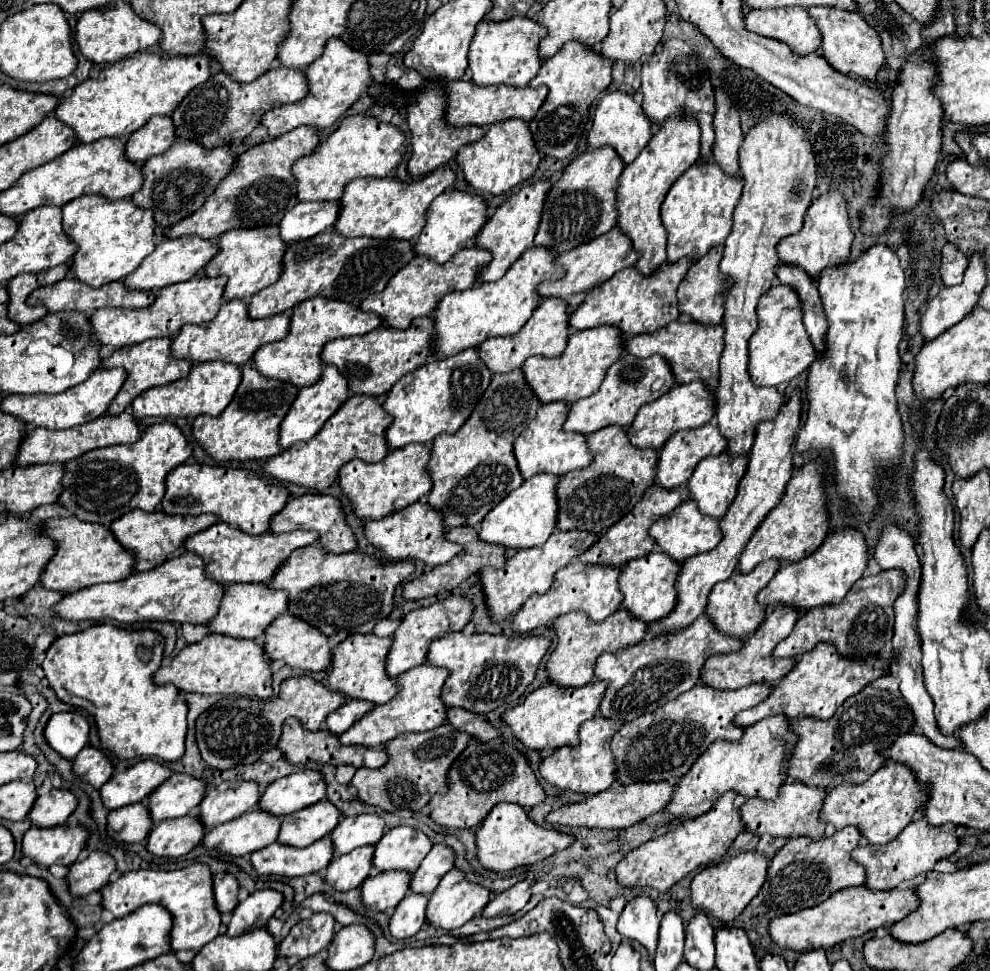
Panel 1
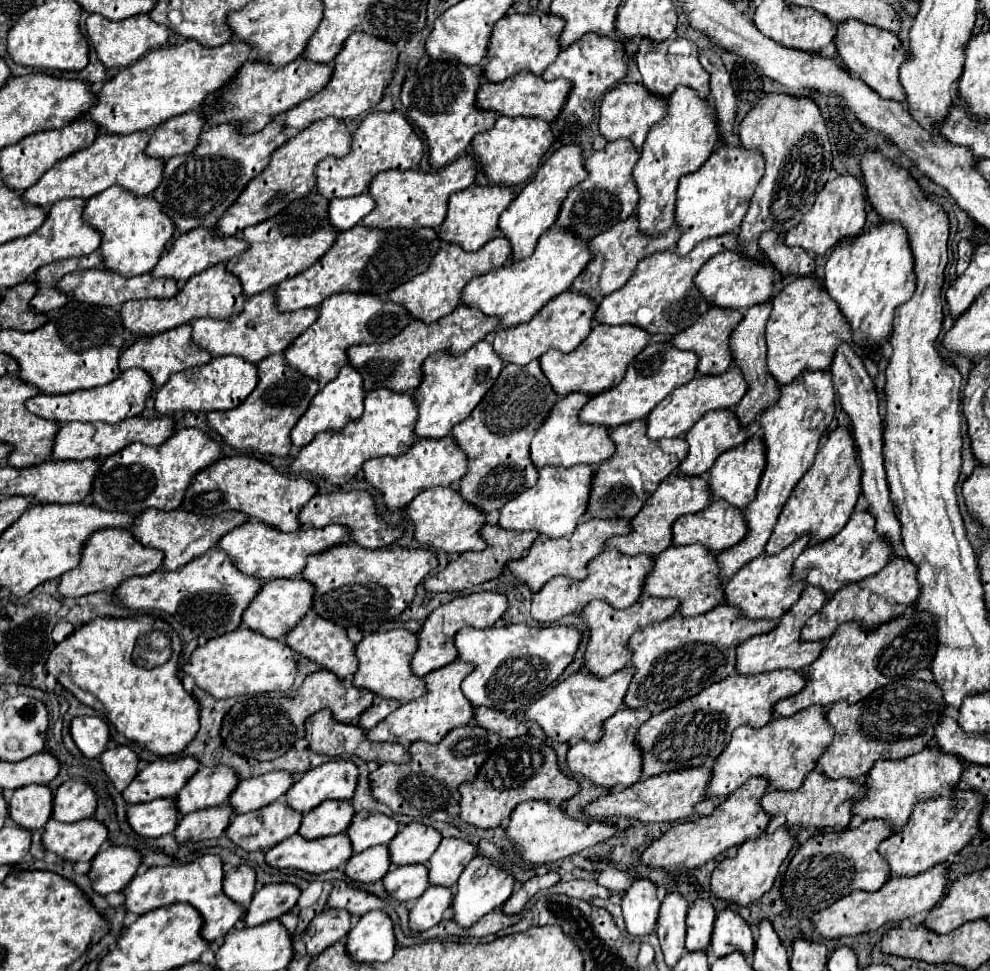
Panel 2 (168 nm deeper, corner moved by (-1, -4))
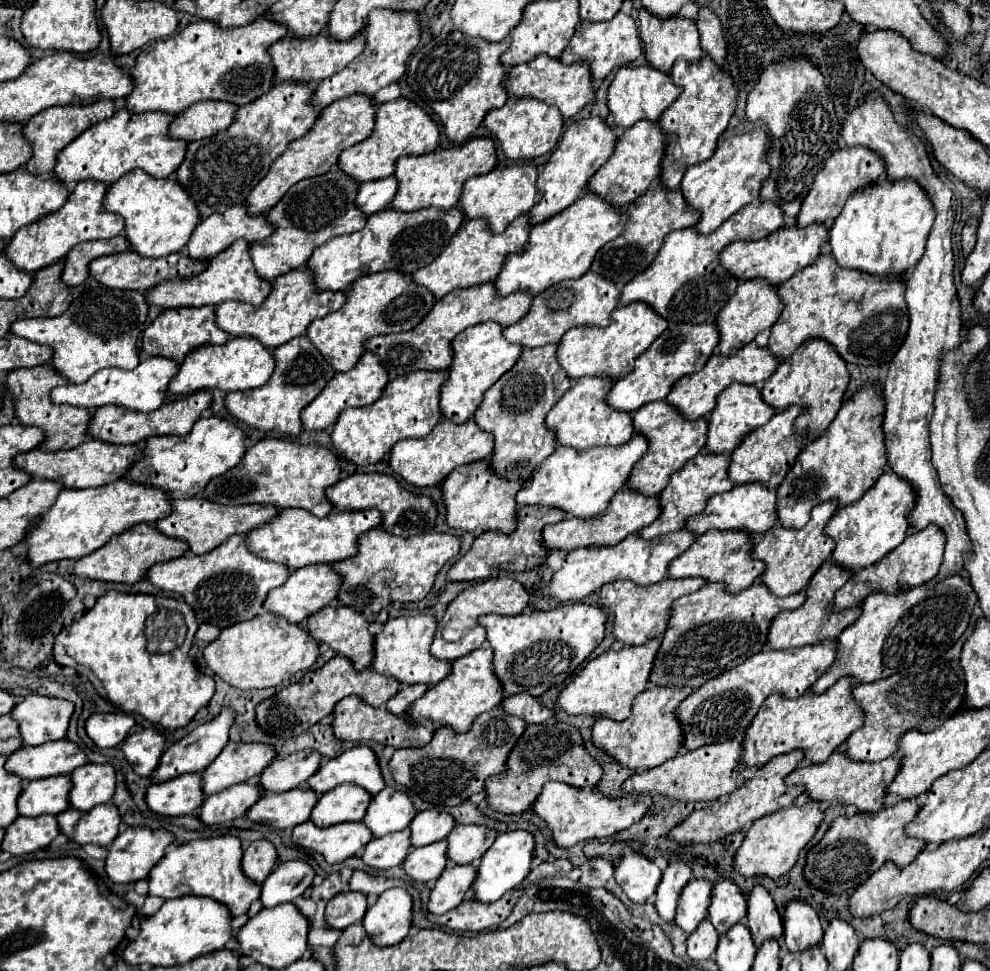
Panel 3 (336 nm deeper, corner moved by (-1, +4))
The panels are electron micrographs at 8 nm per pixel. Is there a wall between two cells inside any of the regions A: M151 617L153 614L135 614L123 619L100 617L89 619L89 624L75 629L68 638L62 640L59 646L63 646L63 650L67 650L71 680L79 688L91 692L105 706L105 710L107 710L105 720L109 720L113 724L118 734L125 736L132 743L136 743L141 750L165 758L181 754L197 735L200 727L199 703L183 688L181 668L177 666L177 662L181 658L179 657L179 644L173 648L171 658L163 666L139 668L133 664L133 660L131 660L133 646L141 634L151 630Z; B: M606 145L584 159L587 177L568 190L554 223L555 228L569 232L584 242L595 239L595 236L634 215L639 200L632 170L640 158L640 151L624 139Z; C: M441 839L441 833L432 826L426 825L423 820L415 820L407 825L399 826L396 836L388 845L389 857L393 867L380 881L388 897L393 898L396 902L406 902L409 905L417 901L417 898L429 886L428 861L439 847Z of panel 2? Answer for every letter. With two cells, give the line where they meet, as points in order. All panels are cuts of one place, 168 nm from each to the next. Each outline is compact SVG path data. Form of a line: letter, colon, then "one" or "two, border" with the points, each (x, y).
A: one
B: one
C: two, border (427, 865), (416, 863), (393, 866)

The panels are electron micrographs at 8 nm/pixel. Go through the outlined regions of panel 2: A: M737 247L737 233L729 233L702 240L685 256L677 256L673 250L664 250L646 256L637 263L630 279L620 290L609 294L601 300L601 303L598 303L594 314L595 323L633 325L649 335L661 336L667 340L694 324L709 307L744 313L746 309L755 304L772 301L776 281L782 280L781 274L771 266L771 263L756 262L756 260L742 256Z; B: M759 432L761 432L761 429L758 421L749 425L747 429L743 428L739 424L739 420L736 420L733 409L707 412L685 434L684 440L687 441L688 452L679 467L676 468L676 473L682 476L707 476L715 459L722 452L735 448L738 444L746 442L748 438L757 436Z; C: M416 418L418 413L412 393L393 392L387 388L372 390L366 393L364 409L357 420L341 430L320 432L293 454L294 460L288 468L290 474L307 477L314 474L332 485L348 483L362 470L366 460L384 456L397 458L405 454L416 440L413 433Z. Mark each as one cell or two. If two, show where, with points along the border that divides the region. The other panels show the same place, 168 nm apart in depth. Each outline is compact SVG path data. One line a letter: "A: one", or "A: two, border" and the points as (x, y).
A: two, border (736, 250), (723, 249), (718, 251), (696, 272), (692, 279), (694, 287), (710, 306)
B: one
C: one

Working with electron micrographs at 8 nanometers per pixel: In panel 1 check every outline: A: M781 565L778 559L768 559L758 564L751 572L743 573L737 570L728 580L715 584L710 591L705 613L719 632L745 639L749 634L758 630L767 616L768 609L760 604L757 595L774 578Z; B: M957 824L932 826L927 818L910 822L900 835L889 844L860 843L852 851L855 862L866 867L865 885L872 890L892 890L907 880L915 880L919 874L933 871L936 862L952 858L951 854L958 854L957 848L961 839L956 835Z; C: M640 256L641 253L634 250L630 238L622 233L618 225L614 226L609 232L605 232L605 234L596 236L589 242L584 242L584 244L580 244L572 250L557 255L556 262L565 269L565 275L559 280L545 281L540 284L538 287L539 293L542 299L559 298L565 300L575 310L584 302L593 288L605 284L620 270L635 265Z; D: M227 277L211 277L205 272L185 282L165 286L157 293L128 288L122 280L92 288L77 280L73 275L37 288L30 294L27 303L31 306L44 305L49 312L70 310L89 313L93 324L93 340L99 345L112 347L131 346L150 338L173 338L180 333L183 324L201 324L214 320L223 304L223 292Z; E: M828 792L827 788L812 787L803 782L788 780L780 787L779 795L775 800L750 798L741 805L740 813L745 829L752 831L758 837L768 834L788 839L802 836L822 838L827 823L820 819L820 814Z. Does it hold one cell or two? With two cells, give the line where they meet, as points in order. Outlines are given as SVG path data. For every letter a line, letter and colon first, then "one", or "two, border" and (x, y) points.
A: one
B: one
C: one
D: two, border (155, 293), (153, 301), (144, 307), (102, 306), (90, 314)
E: one

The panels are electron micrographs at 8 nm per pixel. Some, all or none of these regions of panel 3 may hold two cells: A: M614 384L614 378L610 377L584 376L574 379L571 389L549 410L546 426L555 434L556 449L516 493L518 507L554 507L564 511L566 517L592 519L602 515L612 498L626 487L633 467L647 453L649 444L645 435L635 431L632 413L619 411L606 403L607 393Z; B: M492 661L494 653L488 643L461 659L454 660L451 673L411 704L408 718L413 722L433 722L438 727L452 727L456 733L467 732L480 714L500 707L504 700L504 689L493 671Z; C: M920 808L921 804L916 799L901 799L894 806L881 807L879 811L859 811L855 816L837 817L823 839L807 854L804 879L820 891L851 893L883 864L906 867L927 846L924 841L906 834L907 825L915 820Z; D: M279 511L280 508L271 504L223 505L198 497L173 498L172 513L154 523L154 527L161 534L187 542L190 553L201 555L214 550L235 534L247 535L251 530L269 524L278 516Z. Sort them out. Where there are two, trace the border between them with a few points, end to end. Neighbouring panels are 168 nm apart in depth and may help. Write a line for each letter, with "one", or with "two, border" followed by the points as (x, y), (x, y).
A: two, border (636, 432), (626, 442), (618, 445), (591, 446), (581, 450), (570, 446), (556, 445)
B: one
C: one
D: one

